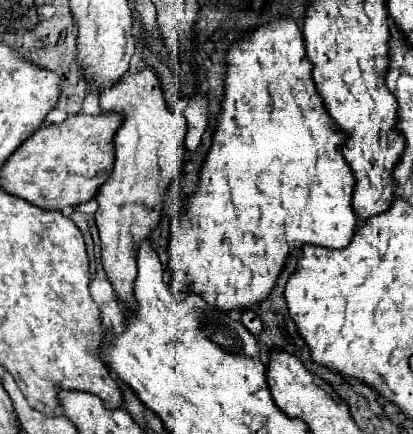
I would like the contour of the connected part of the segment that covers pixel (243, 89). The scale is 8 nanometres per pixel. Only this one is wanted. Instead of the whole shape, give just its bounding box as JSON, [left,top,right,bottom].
[169,16,357,312]

